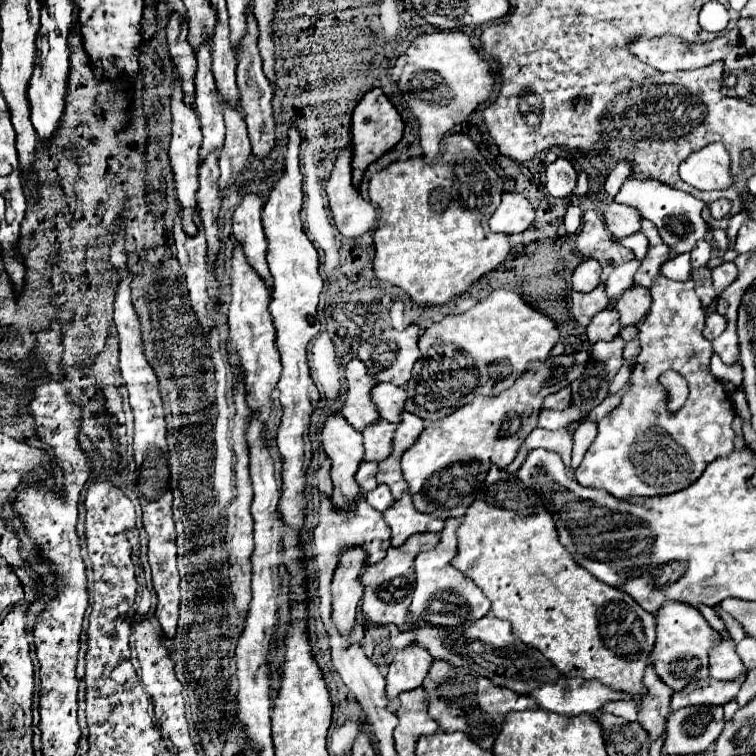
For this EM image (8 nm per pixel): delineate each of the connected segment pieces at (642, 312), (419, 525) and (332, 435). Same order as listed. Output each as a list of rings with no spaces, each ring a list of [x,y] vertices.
[[[633,286],[623,292],[623,296],[615,304],[617,312],[621,314],[623,326],[637,326],[651,308],[651,294],[643,286]]]
[[[405,492],[401,500],[397,500],[389,510],[383,512],[385,522],[393,530],[393,540],[391,546],[401,546],[409,536],[417,532],[427,532],[429,522],[433,516],[425,516],[413,508],[413,498]]]
[[[329,416],[325,422],[325,428],[321,432],[321,442],[323,442],[323,450],[325,454],[331,458],[333,468],[331,468],[331,478],[333,478],[333,506],[337,506],[337,510],[353,510],[355,502],[361,498],[361,490],[357,488],[355,482],[355,472],[359,468],[359,464],[363,462],[365,456],[365,448],[363,448],[363,436],[361,432],[357,432],[355,428],[351,428],[343,416]]]

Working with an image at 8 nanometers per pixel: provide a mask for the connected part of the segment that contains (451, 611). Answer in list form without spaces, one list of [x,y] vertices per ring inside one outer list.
[[[449,518],[445,522],[445,528],[441,532],[441,542],[437,544],[437,548],[429,552],[421,552],[415,560],[417,582],[415,582],[415,594],[409,606],[409,620],[407,620],[409,624],[413,624],[413,628],[419,628],[417,620],[423,620],[425,624],[439,628],[463,628],[465,624],[485,616],[491,608],[489,598],[483,596],[483,592],[473,584],[473,580],[469,580],[463,572],[451,566],[453,554],[457,554],[459,524],[461,518]]]

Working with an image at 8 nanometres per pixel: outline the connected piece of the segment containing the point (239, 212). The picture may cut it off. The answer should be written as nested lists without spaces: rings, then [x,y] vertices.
[[[245,194],[243,202],[233,214],[233,236],[241,244],[245,258],[251,268],[267,282],[271,288],[273,280],[269,276],[269,266],[265,260],[265,232],[261,224],[261,200],[255,194]]]

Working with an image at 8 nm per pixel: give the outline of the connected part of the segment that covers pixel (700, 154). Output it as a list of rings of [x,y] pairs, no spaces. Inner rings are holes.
[[[721,142],[707,144],[705,148],[693,152],[681,162],[681,180],[695,186],[697,190],[725,190],[733,186],[733,176],[729,172],[731,158]]]

